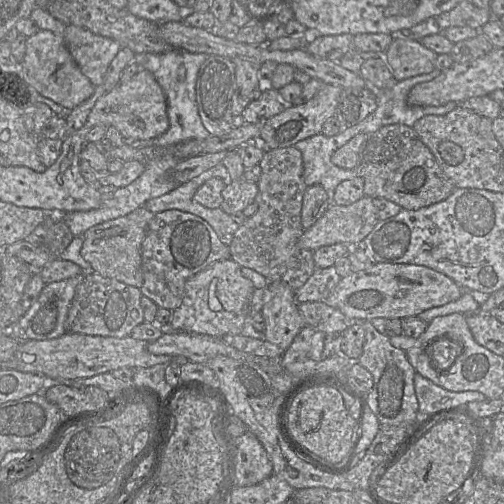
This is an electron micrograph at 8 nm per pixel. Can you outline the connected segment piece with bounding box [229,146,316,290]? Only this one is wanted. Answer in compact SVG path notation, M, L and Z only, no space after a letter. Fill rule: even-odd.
M295 146L265 149L259 164L261 175L257 182L258 193L255 198L258 210L247 218L234 233L229 245L230 257L241 267L251 268L262 274L268 281L285 282L293 290L297 290L305 284L316 269L313 251L301 248L298 245L298 240L304 232L301 223L301 210L304 193L307 188L303 178L302 153Z

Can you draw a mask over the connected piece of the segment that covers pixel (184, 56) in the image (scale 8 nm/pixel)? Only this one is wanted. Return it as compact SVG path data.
M172 49L163 54L146 53L138 56L140 69L149 70L161 86L167 101L169 128L162 135L148 140L125 141L130 146L173 146L189 139L205 139L211 134L204 127L196 101L196 82L202 64L209 54Z

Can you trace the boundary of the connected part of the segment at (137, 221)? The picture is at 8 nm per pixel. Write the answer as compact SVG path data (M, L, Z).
M139 207L125 216L89 228L82 235L81 256L91 264L93 271L101 276L114 278L124 284L140 289L144 283L141 245L154 215L145 207Z

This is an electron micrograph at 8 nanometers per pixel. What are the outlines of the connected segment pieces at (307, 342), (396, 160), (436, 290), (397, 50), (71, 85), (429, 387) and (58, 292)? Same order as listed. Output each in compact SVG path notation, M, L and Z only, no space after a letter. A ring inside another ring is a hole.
M305 325L281 356L282 367L285 369L286 365L293 362L323 359L325 336L324 332Z
M404 124L385 125L371 134L361 163L365 195L387 199L404 210L418 210L441 202L456 189L414 128Z
M374 263L340 279L325 303L340 310L353 321L374 318L403 319L457 300L463 289L451 278L429 267L407 263Z
M400 38L394 39L384 54L395 81L432 72L437 56L419 40Z
M38 30L37 33L27 38L25 56L20 63L20 73L16 78L19 80L18 82L26 82L25 84L21 83L22 85L33 87L42 96L51 99L68 110L72 110L86 101L93 95L95 90L95 86L81 72L80 68L66 48L64 38L55 35L53 32L48 30Z
M418 373L414 375L414 388L420 417L442 408L487 399L478 391L448 391Z
M84 273L48 283L28 311L8 332L19 341L49 340L65 334L68 312Z

